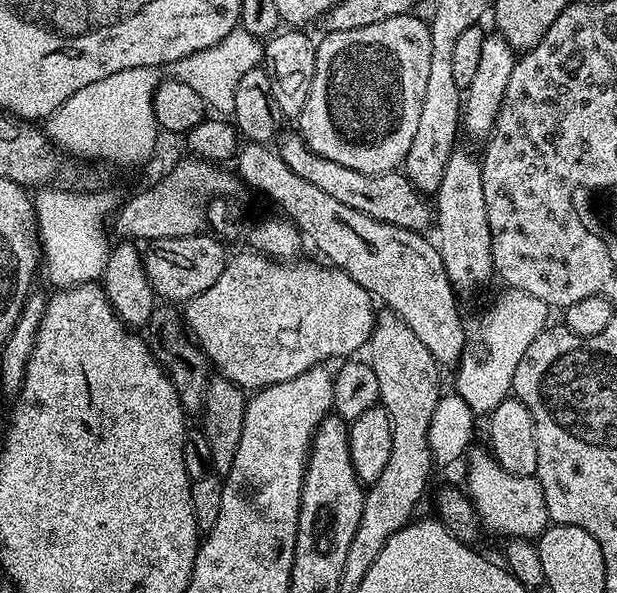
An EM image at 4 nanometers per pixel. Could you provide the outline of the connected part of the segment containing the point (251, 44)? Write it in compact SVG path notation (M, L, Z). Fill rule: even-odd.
M236 28L217 45L174 63L173 74L185 84L189 84L189 88L193 88L193 92L197 92L197 96L201 96L201 100L210 109L211 106L215 109L212 111L216 115L231 116L235 112L233 96L237 96L237 84L241 81L241 76L245 76L245 72L260 69L263 48L264 43L260 39L249 36L249 32L245 32L242 28Z

